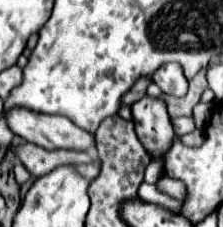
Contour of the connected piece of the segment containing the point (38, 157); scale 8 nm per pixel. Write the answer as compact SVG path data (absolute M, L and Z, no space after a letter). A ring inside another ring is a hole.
M22 144L20 148L16 148L16 154L34 178L44 176L48 170L54 170L56 166L62 166L64 162L90 162L86 152L46 150L36 144Z

